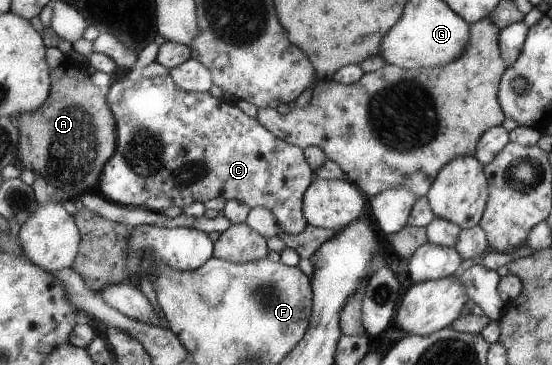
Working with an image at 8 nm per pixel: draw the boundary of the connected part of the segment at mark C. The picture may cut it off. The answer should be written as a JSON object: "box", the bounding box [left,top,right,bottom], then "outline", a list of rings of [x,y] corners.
{"box":[99,74,315,233],"outline":[[[171,74],[157,77],[143,77],[139,75],[137,81],[131,81],[131,75],[125,77],[121,81],[115,81],[109,86],[108,91],[108,105],[116,118],[116,139],[117,147],[116,153],[111,160],[105,164],[103,175],[101,176],[101,185],[99,185],[99,191],[103,193],[103,198],[113,201],[113,203],[119,203],[119,205],[135,206],[163,214],[165,209],[176,205],[185,209],[189,207],[191,203],[205,203],[213,197],[223,197],[227,200],[237,200],[248,205],[250,209],[255,207],[265,207],[269,209],[273,214],[273,217],[277,219],[279,227],[285,233],[301,233],[303,229],[309,224],[308,218],[304,216],[304,196],[307,195],[308,188],[311,187],[313,179],[315,179],[315,172],[312,166],[309,165],[307,158],[304,156],[304,150],[300,146],[291,145],[289,142],[283,141],[278,138],[276,134],[271,133],[269,129],[265,129],[264,125],[259,125],[257,119],[249,119],[239,107],[235,107],[233,103],[227,103],[222,99],[216,98],[209,94],[209,92],[197,92],[189,93],[179,89],[175,85],[175,81],[171,77]]]}

